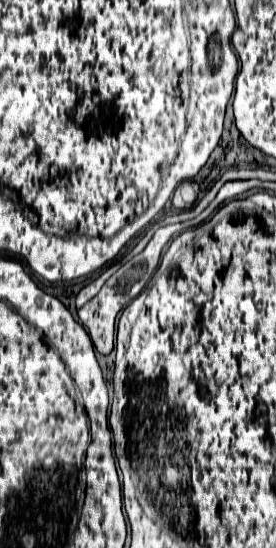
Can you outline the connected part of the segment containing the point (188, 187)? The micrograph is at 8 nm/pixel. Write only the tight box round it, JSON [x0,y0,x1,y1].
[173,181,201,209]

